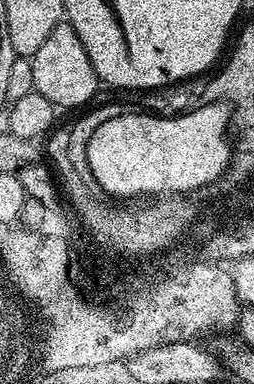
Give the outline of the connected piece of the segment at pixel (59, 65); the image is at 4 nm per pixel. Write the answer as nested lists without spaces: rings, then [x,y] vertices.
[[[65,21],[58,23],[52,33],[48,33],[48,41],[36,49],[36,53],[30,59],[32,65],[32,81],[34,90],[40,92],[48,101],[54,103],[55,108],[82,107],[85,108],[90,98],[100,88],[100,80],[96,69],[92,69],[92,61],[88,59],[88,53],[84,51],[84,45],[80,45],[80,37],[76,37],[76,29]]]

